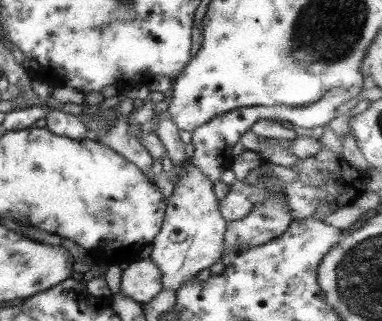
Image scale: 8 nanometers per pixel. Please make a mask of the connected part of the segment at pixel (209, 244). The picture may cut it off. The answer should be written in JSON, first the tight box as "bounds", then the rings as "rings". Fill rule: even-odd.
{"bounds":[148,162,228,291],"rings":[[[191,162],[179,174],[178,182],[165,203],[163,221],[158,235],[151,243],[152,251],[148,258],[160,272],[162,290],[175,291],[182,282],[206,268],[210,269],[221,260],[228,221],[220,214],[213,183]]]}

